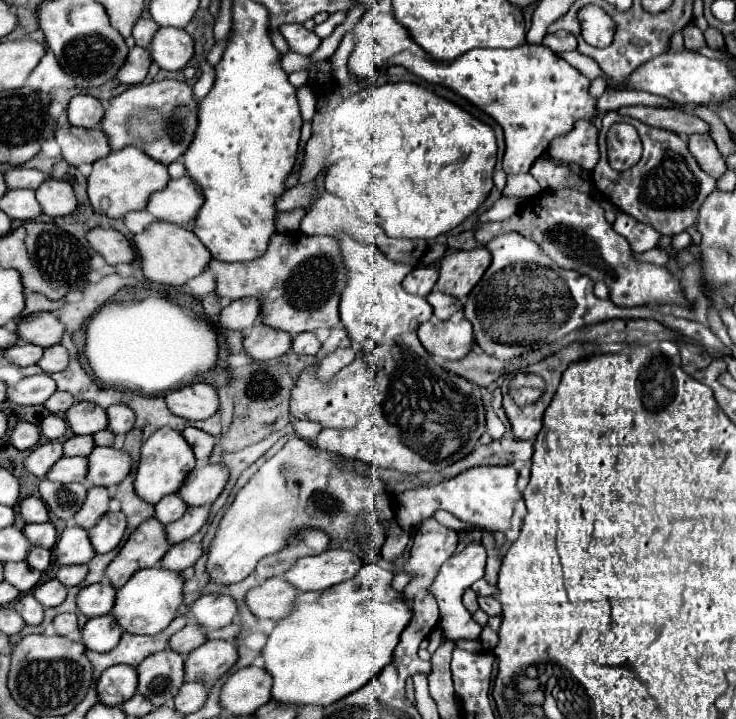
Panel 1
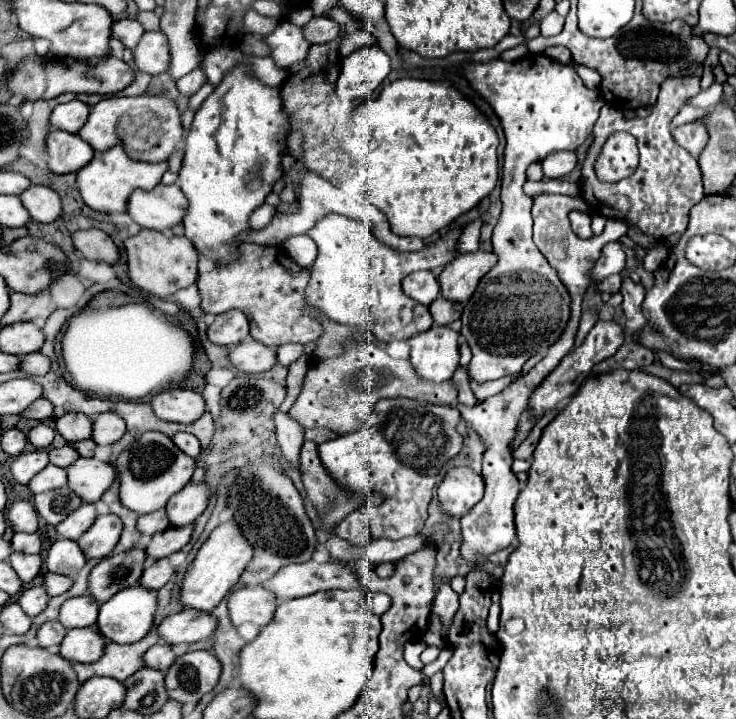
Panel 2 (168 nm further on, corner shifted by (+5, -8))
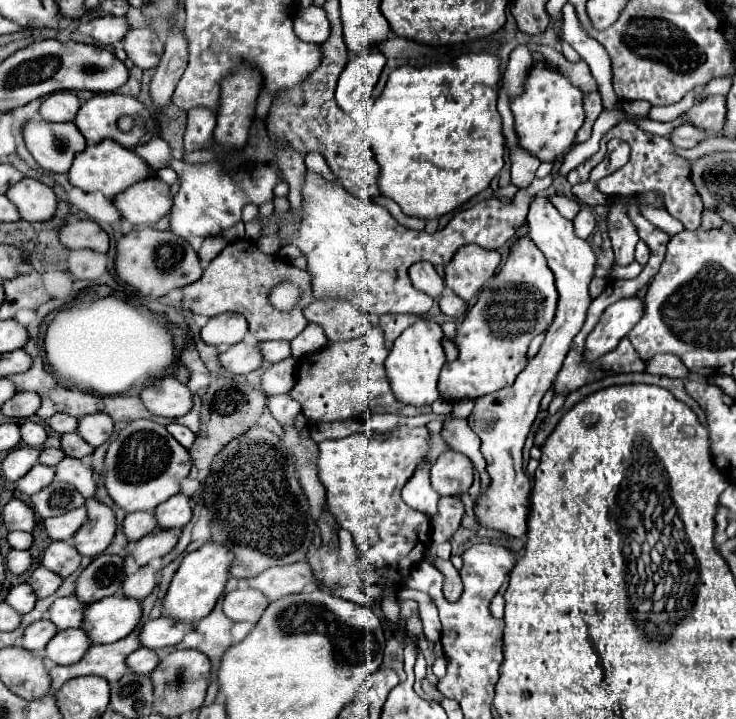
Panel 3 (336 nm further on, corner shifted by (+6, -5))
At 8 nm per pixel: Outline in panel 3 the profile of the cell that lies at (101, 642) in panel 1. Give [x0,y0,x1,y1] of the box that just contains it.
[45,629,91,665]

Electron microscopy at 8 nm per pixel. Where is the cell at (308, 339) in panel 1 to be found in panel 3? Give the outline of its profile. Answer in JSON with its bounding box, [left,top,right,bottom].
[259,341,291,363]

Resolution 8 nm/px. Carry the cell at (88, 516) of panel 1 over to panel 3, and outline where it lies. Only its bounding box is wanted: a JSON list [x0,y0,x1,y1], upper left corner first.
[43,507,87,541]

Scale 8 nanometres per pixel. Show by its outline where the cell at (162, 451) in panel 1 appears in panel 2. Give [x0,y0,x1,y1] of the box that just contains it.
[116,432,196,514]

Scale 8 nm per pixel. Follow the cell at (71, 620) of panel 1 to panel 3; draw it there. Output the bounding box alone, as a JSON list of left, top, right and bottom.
[21,619,57,651]

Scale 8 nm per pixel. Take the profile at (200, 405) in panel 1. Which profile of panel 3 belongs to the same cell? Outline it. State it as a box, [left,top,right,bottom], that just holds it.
[141,375,193,417]

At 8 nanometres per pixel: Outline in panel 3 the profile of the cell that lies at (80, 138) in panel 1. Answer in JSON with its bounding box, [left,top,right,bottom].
[23,117,85,173]

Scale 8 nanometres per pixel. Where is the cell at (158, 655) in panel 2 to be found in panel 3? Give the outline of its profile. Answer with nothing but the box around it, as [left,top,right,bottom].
[125,647,159,675]

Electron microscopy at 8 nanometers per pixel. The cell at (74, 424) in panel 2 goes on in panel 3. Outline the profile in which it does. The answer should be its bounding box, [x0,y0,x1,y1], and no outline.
[47,413,77,435]

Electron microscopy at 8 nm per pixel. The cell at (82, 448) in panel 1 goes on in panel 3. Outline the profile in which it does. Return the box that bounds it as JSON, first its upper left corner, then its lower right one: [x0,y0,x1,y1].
[39,449,65,465]

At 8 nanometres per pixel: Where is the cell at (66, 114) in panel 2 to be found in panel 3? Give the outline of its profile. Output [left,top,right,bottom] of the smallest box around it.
[41,91,79,121]

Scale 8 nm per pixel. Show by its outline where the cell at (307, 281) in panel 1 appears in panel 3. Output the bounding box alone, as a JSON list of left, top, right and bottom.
[183,239,315,341]

